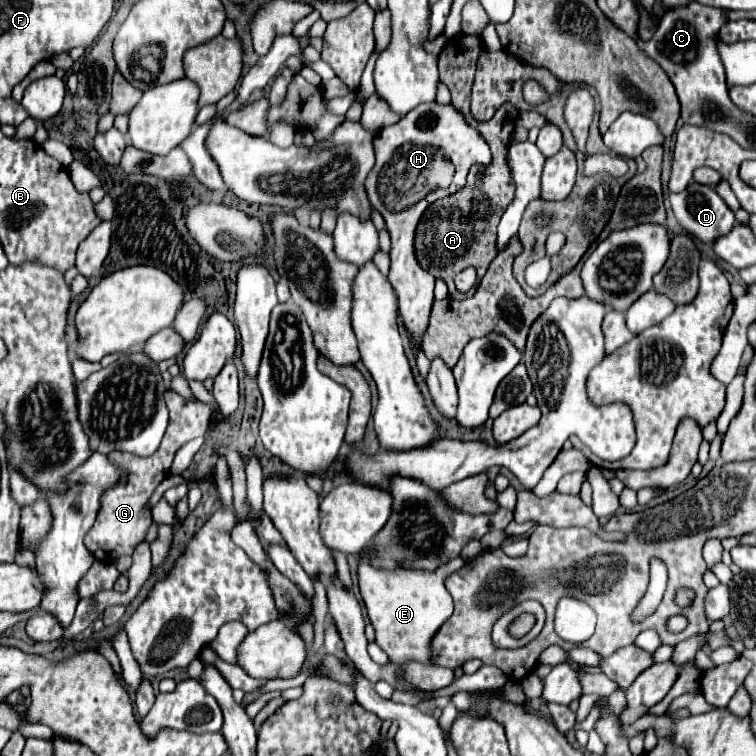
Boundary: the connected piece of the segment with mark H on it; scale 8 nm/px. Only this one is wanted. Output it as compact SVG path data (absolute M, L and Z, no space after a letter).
M437 102L421 104L403 116L401 122L381 128L373 138L373 148L375 166L365 178L365 192L371 206L383 214L391 236L389 280L399 296L399 316L403 328L411 336L413 346L421 348L433 306L435 278L421 270L415 260L413 238L417 222L431 202L461 190L469 168L473 164L487 166L491 154L487 142L483 142L477 130L469 128L455 108L441 106Z

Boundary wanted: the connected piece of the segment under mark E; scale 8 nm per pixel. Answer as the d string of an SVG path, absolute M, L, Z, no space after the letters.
M361 552L359 566L357 566L357 580L359 592L363 596L367 616L375 628L375 642L387 652L391 662L409 662L421 660L431 662L429 642L433 634L441 628L441 624L453 614L453 600L447 594L445 579L465 565L461 557L457 557L447 564L437 568L435 572L427 570L413 570L397 566L395 570L389 568L375 568L371 564L369 554Z

